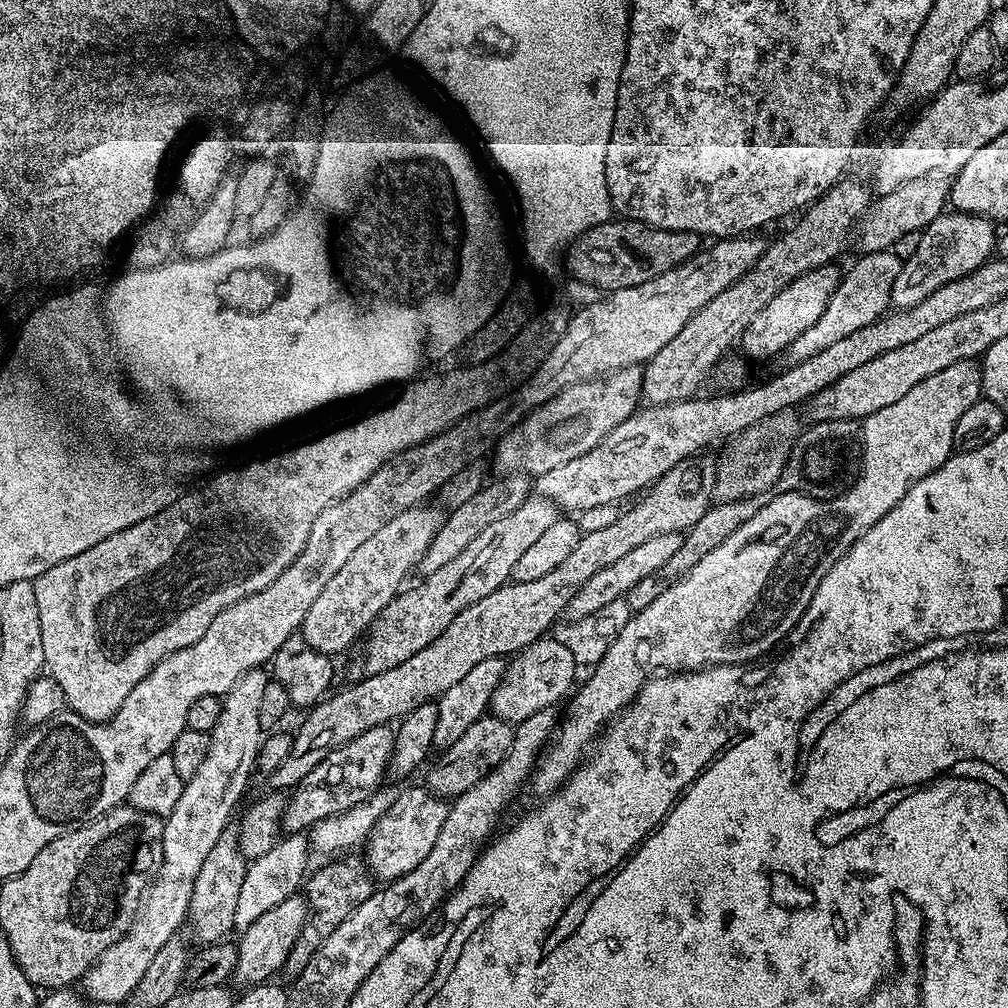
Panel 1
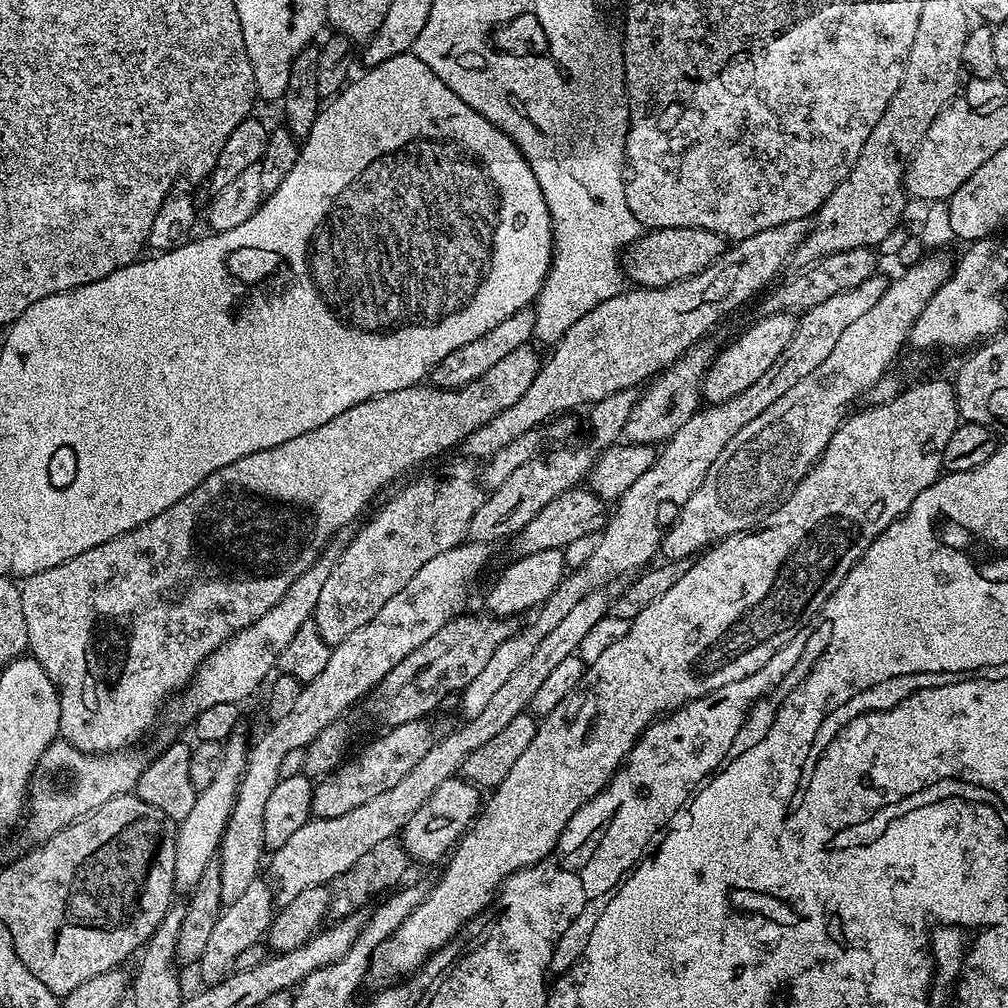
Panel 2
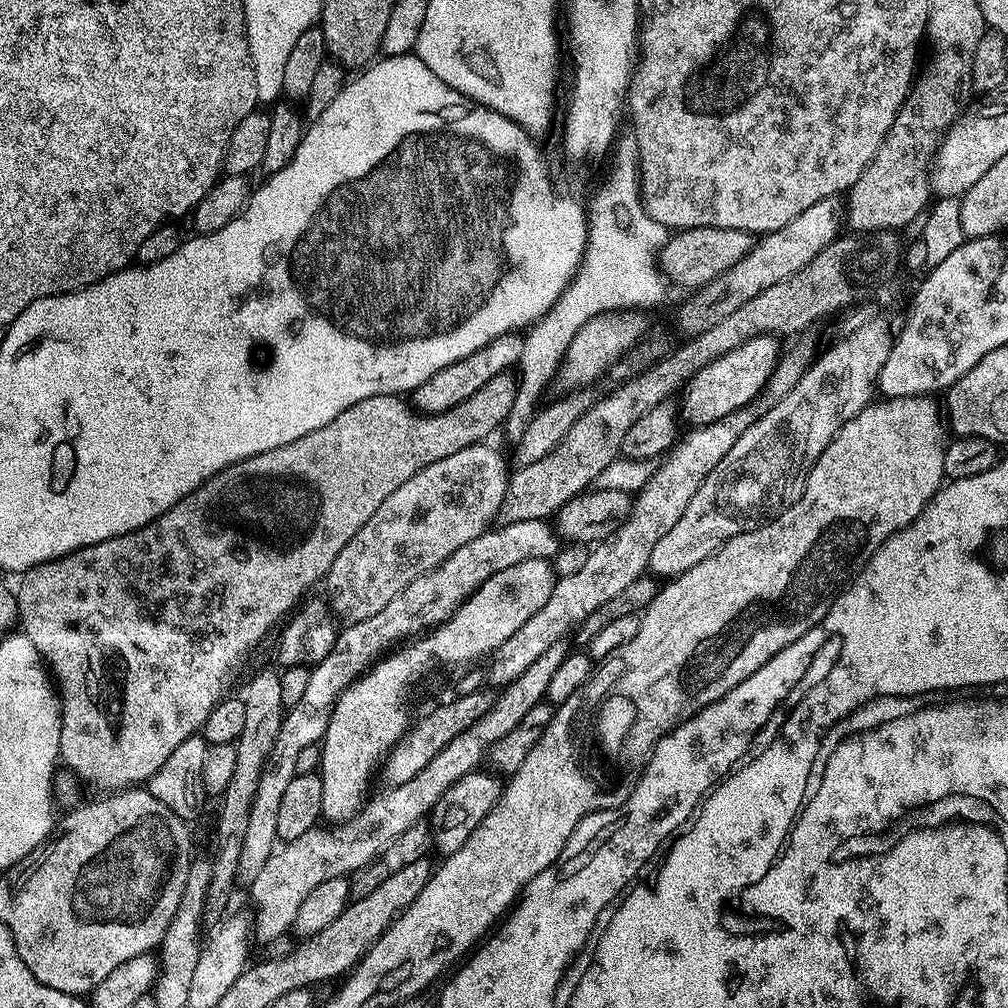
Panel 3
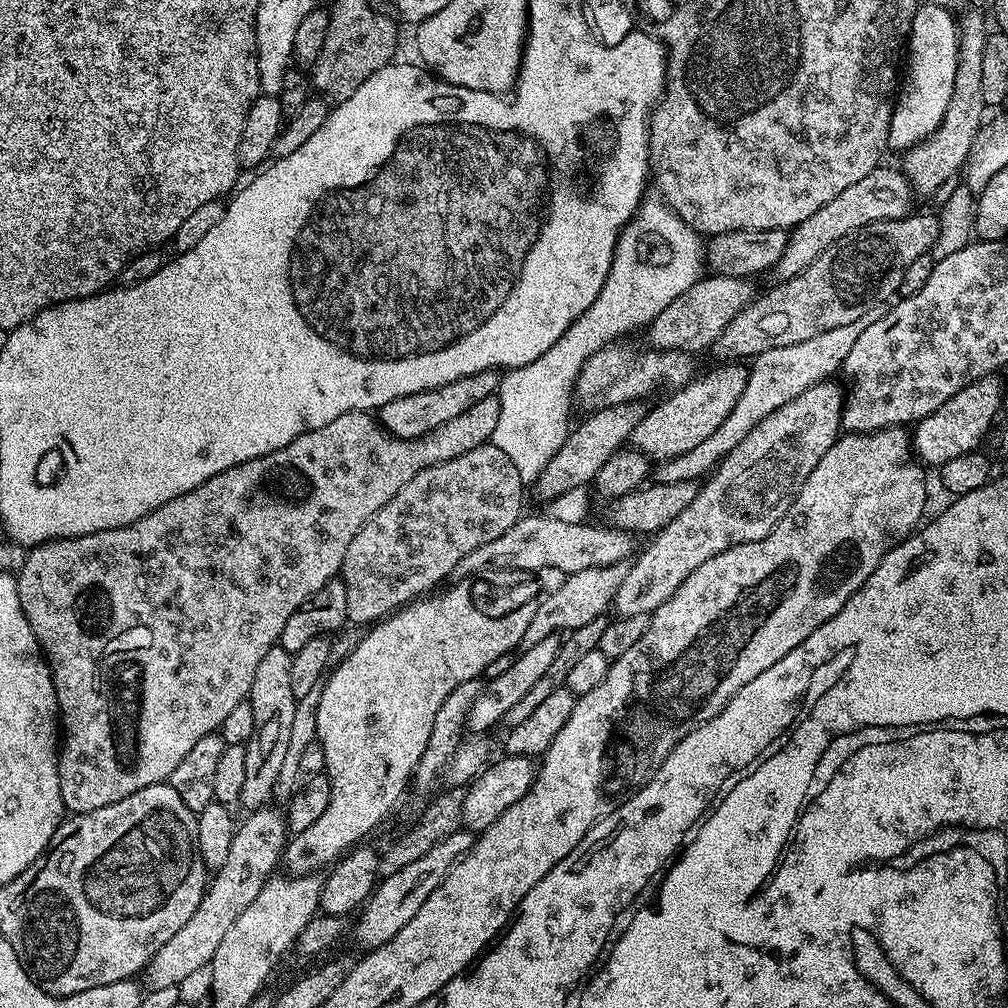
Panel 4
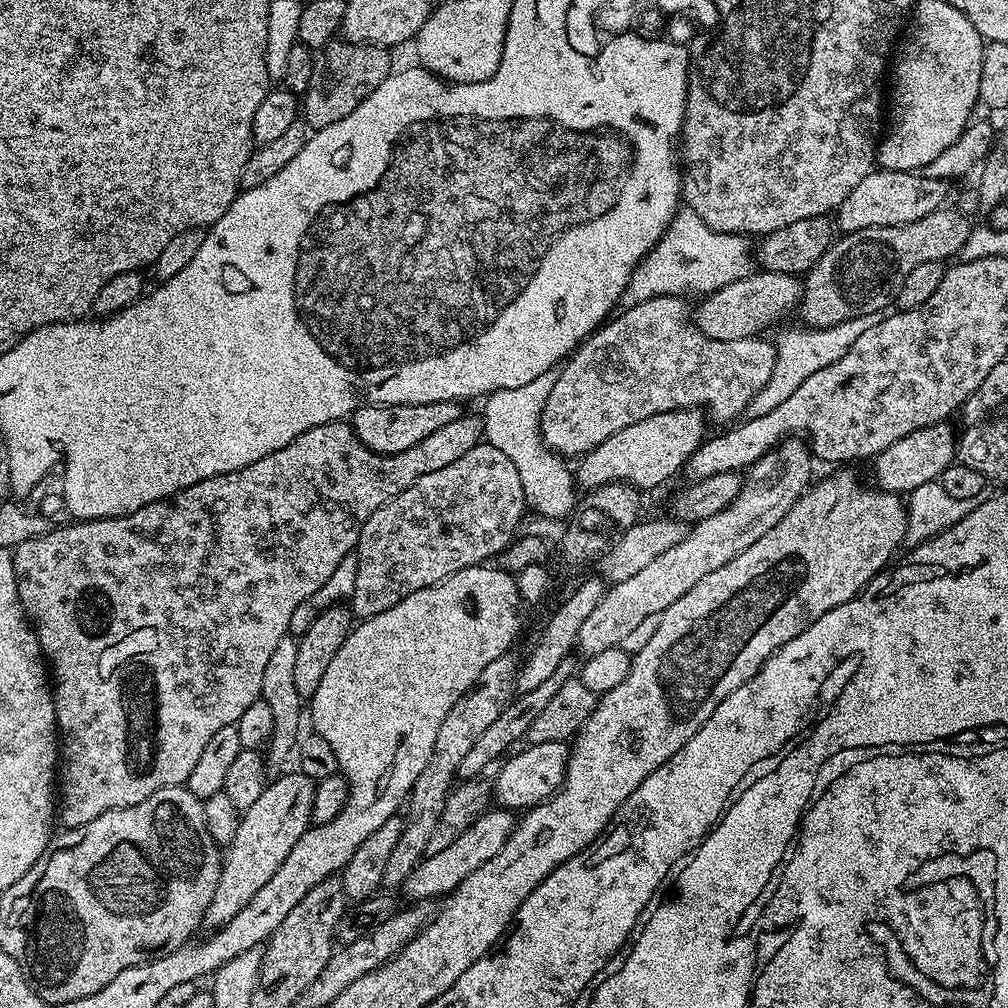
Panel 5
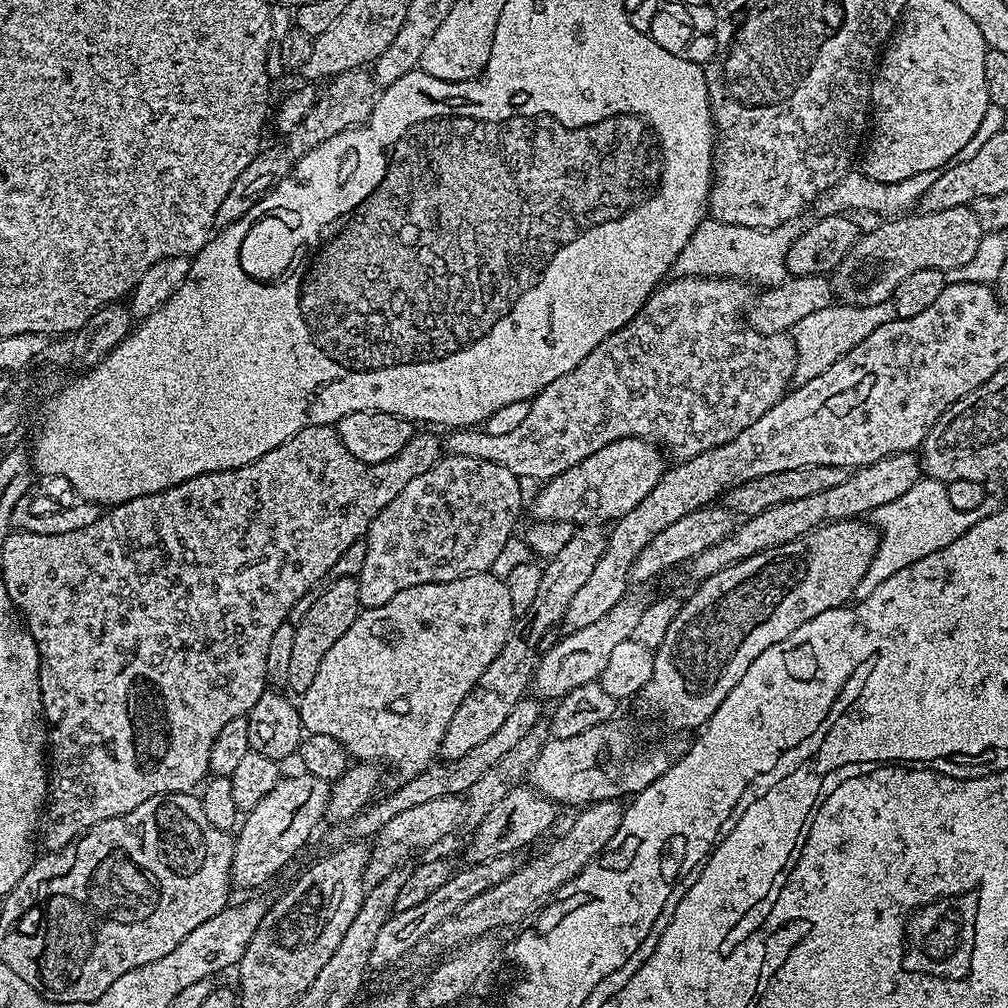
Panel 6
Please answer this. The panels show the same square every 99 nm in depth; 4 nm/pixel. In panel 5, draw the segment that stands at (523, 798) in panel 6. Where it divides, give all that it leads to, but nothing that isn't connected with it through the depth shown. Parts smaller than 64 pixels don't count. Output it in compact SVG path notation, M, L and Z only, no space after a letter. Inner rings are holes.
M496 806L483 812L465 832L454 838L454 842L450 842L450 846L446 846L446 850L425 855L420 864L414 866L414 870L410 870L410 874L404 879L402 892L412 902L432 902L435 901L435 896L447 896L467 876L474 874L478 866L484 866L486 862L490 862L490 858L494 858L494 854L498 854L498 850L502 850L506 838L510 838L510 834L516 829L516 822L517 817L507 808Z

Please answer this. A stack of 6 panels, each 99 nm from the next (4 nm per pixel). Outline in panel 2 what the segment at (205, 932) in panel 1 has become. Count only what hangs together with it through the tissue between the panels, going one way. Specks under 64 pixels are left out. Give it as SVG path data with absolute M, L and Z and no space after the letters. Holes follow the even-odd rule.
M465 542L450 550L442 550L442 554L434 554L434 558L430 558L430 562L426 562L426 566L422 566L422 570L418 570L418 574L414 574L414 578L410 578L410 582L406 582L406 586L402 586L402 590L398 590L398 594L394 594L394 598L390 598L390 602L386 602L370 622L366 622L366 626L354 630L350 638L333 647L330 662L326 662L322 674L307 681L301 687L293 708L283 718L271 721L267 725L269 728L249 747L246 770L240 779L236 802L218 853L225 905L237 902L250 882L261 875L262 818L266 815L266 802L282 778L280 771L286 754L290 754L290 750L307 749L326 726L341 719L340 715L355 700L363 701L382 682L382 678L386 678L402 658L406 658L406 654L418 650L418 646L434 638L446 622L461 615L468 600L468 587L487 566L492 550L487 544Z

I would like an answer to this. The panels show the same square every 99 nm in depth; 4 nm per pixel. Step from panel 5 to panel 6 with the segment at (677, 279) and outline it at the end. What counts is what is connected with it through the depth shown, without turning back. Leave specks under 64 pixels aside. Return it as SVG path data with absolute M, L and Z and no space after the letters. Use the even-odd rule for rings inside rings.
M706 218L694 230L690 242L678 254L676 276L727 276L730 280L743 280L753 282L758 280L762 286L775 286L782 283L789 275L788 270L788 251L790 246L796 241L798 228L795 223L783 224L777 228L751 228L750 226L734 226L721 220Z

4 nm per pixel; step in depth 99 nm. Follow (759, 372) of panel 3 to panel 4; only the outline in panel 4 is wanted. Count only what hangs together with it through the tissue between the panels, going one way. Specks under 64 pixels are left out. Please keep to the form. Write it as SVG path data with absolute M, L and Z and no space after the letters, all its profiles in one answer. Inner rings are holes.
M743 363L724 364L720 370L708 373L706 376L699 375L693 378L689 384L682 388L677 388L665 398L661 404L656 404L653 408L649 407L645 411L644 416L638 422L638 426L634 426L630 442L653 461L661 462L675 458L676 455L685 454L694 446L700 445L706 438L710 436L718 426L725 422L727 416L738 403L738 398L742 398L743 391L746 388L749 369L741 365Z

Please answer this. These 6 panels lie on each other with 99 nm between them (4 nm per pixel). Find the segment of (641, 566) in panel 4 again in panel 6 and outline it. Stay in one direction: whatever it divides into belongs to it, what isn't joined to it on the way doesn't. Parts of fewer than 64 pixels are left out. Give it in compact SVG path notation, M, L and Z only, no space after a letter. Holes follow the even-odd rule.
M625 598L618 602L618 606L614 606L614 610L609 610L603 618L598 618L594 626L582 626L582 630L561 635L557 644L539 657L534 677L535 695L545 701L548 699L549 702L555 702L578 686L599 681L602 670L606 670L611 652L622 642L632 639L634 626L638 625L644 609L643 603Z

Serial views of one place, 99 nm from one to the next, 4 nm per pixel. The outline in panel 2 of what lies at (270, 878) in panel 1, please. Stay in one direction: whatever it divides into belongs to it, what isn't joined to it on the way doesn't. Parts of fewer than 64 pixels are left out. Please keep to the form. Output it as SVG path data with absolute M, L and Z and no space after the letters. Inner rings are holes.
M257 878L254 882L250 882L238 901L227 905L221 911L218 922L214 924L213 933L206 942L206 949L198 961L203 983L216 984L224 979L233 969L238 954L265 937L268 925L272 923L272 917L276 913L276 896L271 885L269 883L267 885L263 880Z

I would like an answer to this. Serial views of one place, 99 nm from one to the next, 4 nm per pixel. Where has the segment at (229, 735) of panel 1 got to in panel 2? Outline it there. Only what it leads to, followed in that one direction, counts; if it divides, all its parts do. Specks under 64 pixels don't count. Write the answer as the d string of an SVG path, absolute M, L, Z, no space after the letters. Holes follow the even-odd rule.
M234 734L230 739L224 741L222 766L218 770L218 774L214 774L214 782L210 782L210 786L206 786L206 790L196 793L196 801L190 814L186 814L186 818L179 821L176 829L174 868L176 870L176 887L181 893L191 892L198 882L198 878L202 878L202 874L217 859L220 847L224 842L224 831L228 826L228 819L236 802L236 791L248 761L250 740L240 735Z

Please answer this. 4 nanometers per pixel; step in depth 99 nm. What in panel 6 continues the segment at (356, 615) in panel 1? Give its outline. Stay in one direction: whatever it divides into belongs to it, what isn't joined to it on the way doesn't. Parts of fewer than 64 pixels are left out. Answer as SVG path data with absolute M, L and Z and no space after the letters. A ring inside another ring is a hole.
M449 455L426 470L426 474L418 474L418 478L406 482L402 494L398 494L368 528L366 562L362 562L358 577L361 609L386 606L394 594L402 594L402 590L410 590L410 586L450 582L471 572L489 571L491 564L503 554L516 528L516 519L520 516L520 484L521 477L498 462Z

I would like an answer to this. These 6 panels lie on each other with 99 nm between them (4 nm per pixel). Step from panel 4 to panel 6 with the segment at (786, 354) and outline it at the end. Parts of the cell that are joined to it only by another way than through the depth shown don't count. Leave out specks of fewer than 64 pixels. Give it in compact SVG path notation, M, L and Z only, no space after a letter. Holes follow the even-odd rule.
M892 300L866 307L833 304L823 310L808 314L792 329L797 355L793 383L799 386L811 378L816 378L823 371L828 370L838 358L844 357L854 346L869 337L878 326L894 319L897 319L897 314Z

